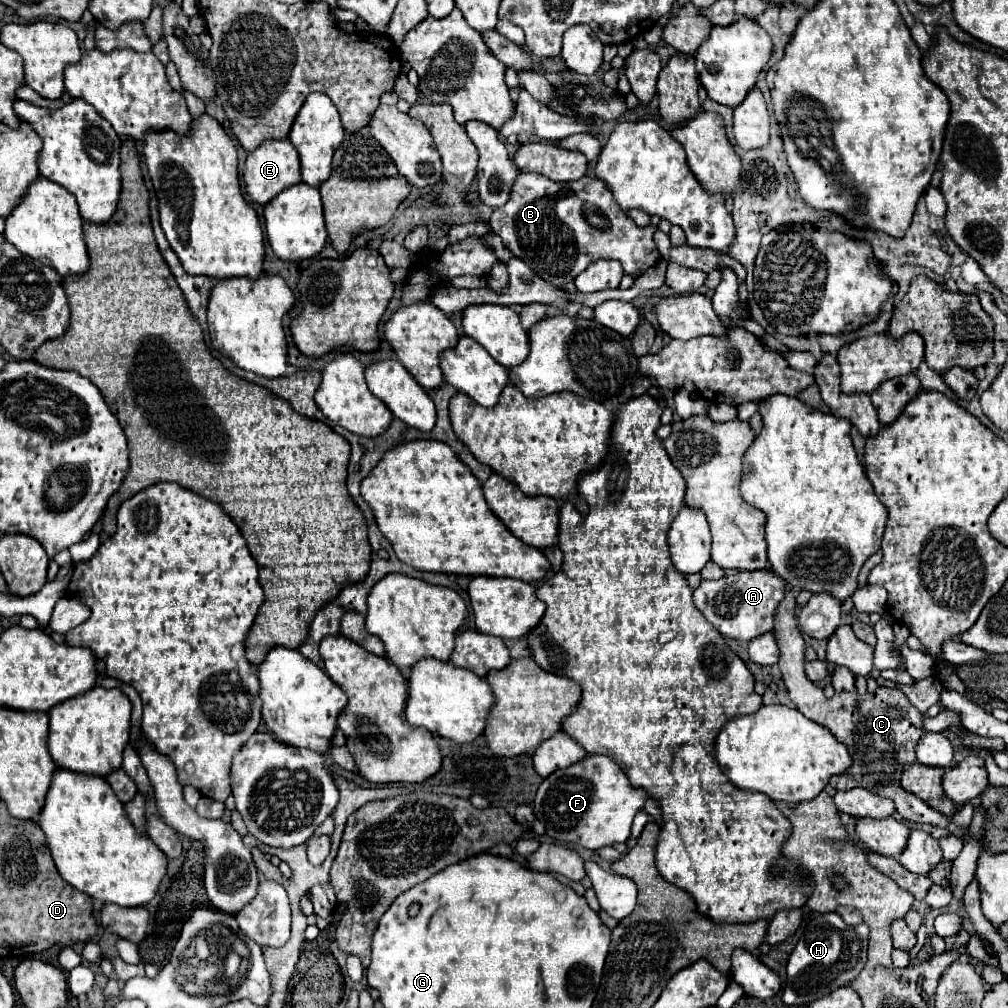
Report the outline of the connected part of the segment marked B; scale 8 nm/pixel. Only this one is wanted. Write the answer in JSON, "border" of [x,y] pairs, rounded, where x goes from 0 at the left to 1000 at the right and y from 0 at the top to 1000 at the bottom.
{"border":[[[516,172],[506,188],[506,197],[498,205],[490,207],[486,225],[514,257],[552,285],[560,285],[593,255],[613,257],[619,269],[629,275],[647,265],[655,255],[647,239],[651,225],[633,225],[623,217],[607,197],[603,184],[593,176],[552,182],[538,174]]]}

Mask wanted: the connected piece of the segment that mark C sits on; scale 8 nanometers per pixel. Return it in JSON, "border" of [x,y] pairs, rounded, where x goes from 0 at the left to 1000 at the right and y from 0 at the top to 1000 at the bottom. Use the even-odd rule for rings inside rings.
{"border":[[[782,582],[782,590],[778,592],[778,598],[774,598],[774,618],[770,620],[770,634],[774,636],[774,666],[776,674],[782,686],[782,691],[788,695],[788,699],[794,703],[796,709],[802,713],[821,721],[831,735],[835,735],[845,751],[845,759],[835,769],[825,769],[823,779],[827,783],[845,783],[845,781],[859,781],[867,785],[869,789],[883,791],[889,797],[891,807],[897,813],[909,814],[909,816],[923,816],[940,820],[942,826],[956,830],[958,824],[944,818],[942,811],[933,809],[925,801],[921,801],[913,791],[901,787],[893,779],[893,765],[895,759],[907,757],[909,749],[909,737],[915,731],[915,707],[901,695],[897,686],[893,682],[871,682],[867,688],[851,689],[845,688],[829,688],[829,693],[819,693],[817,686],[808,680],[802,670],[798,668],[798,632],[796,626],[790,620],[788,614],[788,602],[790,602],[790,588]]]}

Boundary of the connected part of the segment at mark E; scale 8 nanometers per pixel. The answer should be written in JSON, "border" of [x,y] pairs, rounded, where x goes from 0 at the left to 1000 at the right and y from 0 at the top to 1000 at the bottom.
{"border":[[[286,138],[260,140],[250,152],[246,152],[240,176],[242,176],[244,191],[248,193],[248,197],[258,203],[264,203],[280,188],[292,182],[298,182],[298,160],[296,160],[296,152],[292,150],[292,144]]]}

